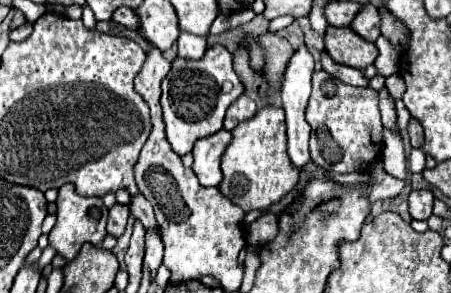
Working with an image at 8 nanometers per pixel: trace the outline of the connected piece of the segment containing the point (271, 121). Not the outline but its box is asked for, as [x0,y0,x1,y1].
[220,106,300,212]

